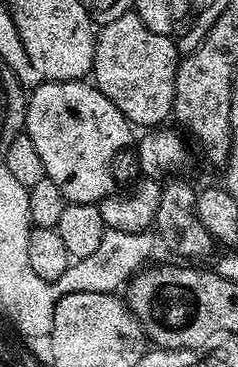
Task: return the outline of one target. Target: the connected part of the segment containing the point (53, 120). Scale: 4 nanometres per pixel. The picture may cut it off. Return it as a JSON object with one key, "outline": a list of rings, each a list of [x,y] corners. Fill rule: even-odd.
{"outline":[[[84,80],[48,81],[36,86],[27,97],[24,132],[28,133],[31,143],[35,143],[35,148],[43,158],[45,176],[51,178],[59,191],[63,191],[66,202],[88,205],[98,204],[114,192],[113,160],[120,149],[127,148],[129,144],[130,148],[135,141],[134,126],[122,115],[119,107],[115,107],[111,99],[100,93],[96,85]]]}

